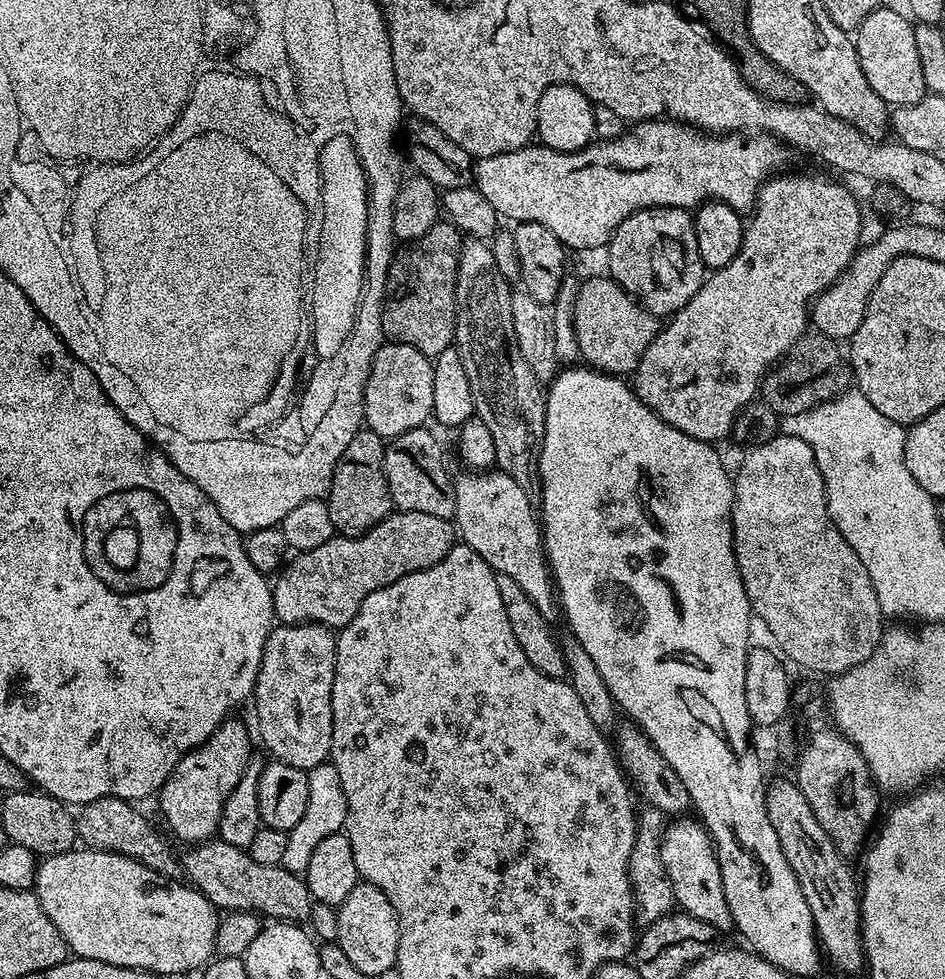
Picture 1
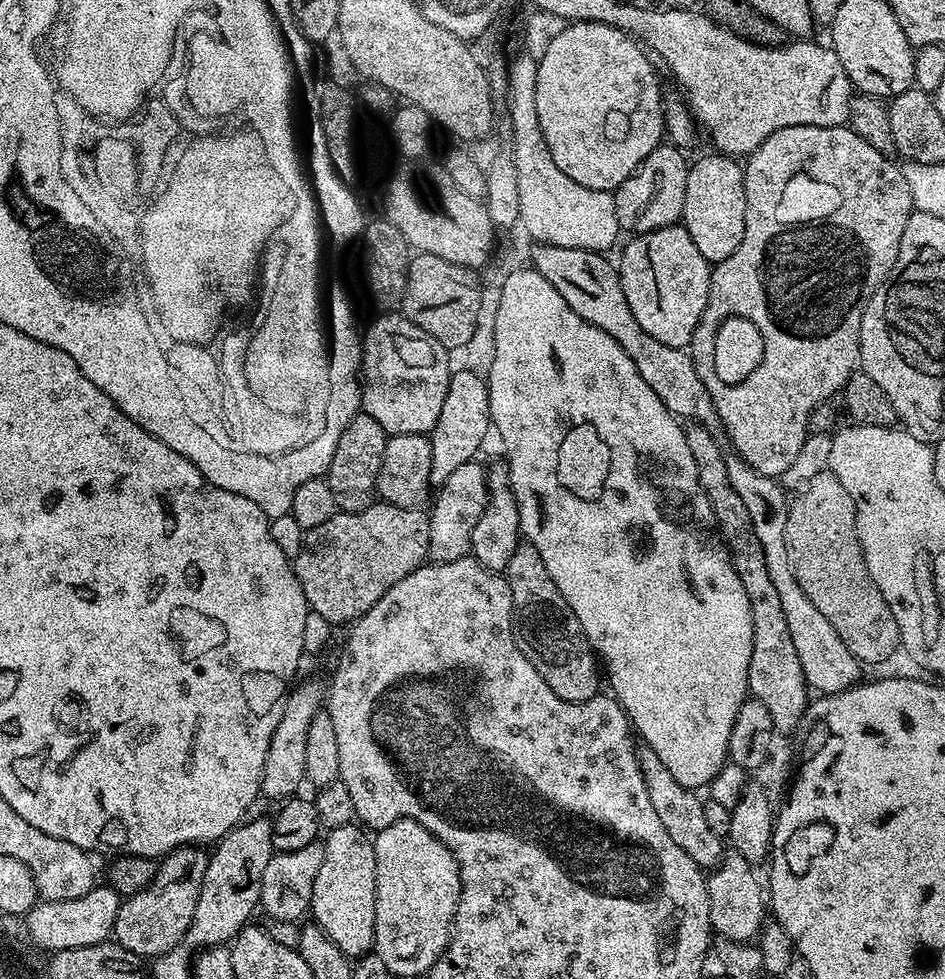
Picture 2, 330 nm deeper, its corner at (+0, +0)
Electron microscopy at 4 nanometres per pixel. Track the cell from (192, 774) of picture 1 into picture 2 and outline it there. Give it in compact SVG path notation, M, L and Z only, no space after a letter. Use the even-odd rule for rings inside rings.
M196 846L176 848L163 857L155 878L121 903L118 918L112 927L115 943L141 958L155 958L181 944L194 918L194 906L198 906L208 857L207 851Z

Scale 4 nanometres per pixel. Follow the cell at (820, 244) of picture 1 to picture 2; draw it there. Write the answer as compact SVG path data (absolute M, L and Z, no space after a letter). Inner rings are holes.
M786 126L758 146L752 155L747 157L743 165L744 189L746 190L746 230L742 234L742 242L738 242L738 250L730 254L730 258L723 260L721 264L712 268L710 278L710 294L706 302L706 310L698 322L698 326L692 335L690 355L696 368L700 372L702 382L710 394L710 398L716 407L716 413L720 419L723 435L728 435L732 443L731 451L741 456L747 464L754 466L762 474L779 478L790 466L794 458L809 436L808 423L812 411L822 403L831 401L832 395L839 393L853 372L857 371L860 358L860 331L862 330L862 314L866 310L866 302L878 290L878 286L888 277L894 262L898 258L898 246L902 242L902 230L906 230L906 222L912 217L912 195L910 186L904 177L904 169L885 153L874 150L866 138L862 138L854 129L841 126L827 128L826 126ZM737 316L738 318L750 318L754 326L758 326L758 334L762 334L764 353L762 362L746 382L727 384L714 374L714 334L718 334L718 326L726 318Z

